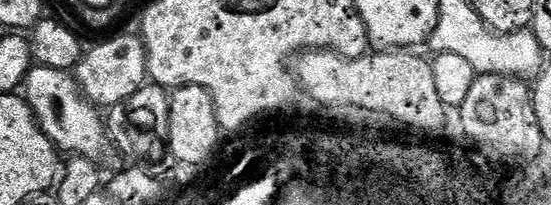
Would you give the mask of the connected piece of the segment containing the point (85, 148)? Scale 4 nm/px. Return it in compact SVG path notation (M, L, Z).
M46 64L30 68L25 76L23 98L29 103L43 134L47 134L47 138L58 150L67 152L70 157L81 156L94 162L100 161L100 156L107 149L106 121L98 105L92 104L81 93L81 87L70 73L51 70L51 66Z

